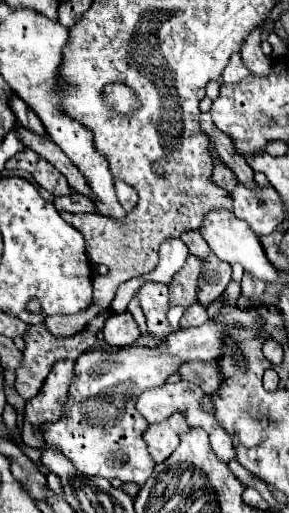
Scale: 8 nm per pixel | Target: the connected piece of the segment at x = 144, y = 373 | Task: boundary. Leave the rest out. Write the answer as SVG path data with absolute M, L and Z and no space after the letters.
M209 320L203 326L179 330L175 336L167 336L167 340L155 348L135 344L127 348L83 352L75 360L73 382L67 392L67 404L63 404L63 416L57 422L47 422L41 426L47 446L61 452L85 476L99 476L107 480L117 478L121 482L133 482L141 488L151 476L155 462L143 442L143 432L149 424L135 410L139 392L163 386L165 380L185 362L211 362L219 358L229 330L231 328L225 324L213 324Z

